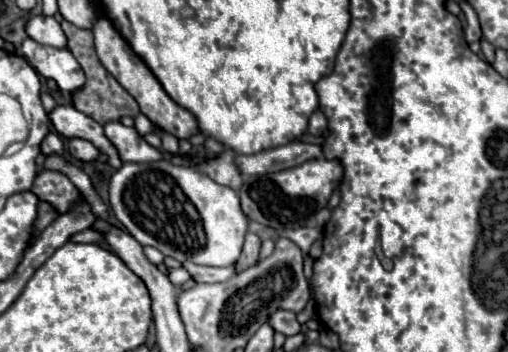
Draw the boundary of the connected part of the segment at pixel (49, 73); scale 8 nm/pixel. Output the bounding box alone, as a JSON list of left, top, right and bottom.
[17,39,85,93]

